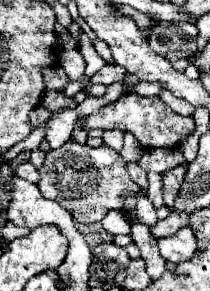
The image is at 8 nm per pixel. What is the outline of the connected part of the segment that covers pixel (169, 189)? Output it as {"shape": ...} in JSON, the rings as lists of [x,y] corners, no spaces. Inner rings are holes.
{"shape":[[[180,164],[168,172],[164,172],[164,202],[168,208],[172,208],[172,204],[176,202],[176,196],[180,192],[180,184],[184,182],[184,172],[188,170],[186,164]]]}

